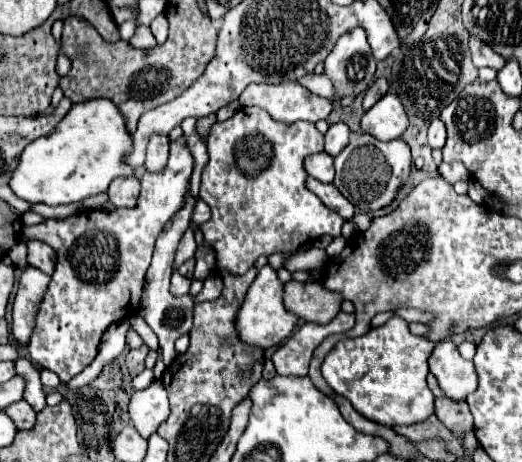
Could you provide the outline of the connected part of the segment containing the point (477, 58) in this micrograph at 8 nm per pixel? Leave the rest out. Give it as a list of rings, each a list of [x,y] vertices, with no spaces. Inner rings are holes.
[[[470,38],[470,52],[472,52],[472,62],[474,66],[482,68],[482,66],[490,66],[490,68],[496,68],[500,70],[500,66],[504,66],[504,58],[500,54],[496,54],[486,42],[478,40],[478,38]]]

